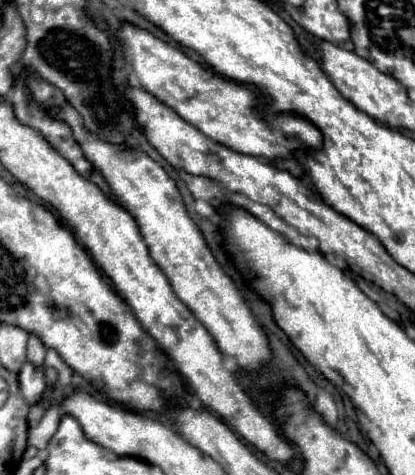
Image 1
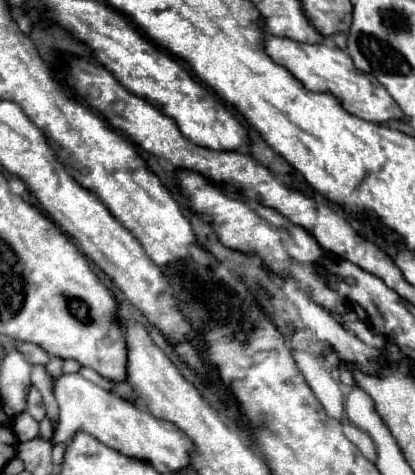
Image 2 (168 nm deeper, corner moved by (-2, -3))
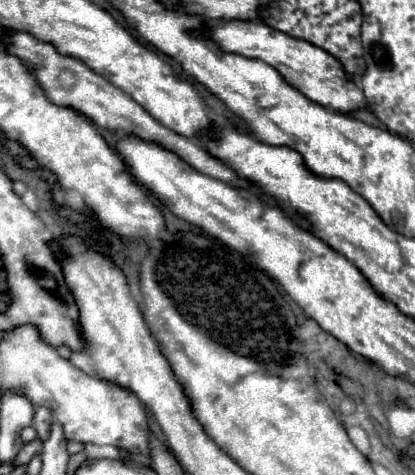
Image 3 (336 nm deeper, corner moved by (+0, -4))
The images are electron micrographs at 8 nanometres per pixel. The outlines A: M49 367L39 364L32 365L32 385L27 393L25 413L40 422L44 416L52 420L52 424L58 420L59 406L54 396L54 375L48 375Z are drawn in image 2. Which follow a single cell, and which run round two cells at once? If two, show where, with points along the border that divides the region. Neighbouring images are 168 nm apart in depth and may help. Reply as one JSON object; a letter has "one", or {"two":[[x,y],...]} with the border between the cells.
{"A":{"two":[[32,386],[39,393],[47,415]]}}

